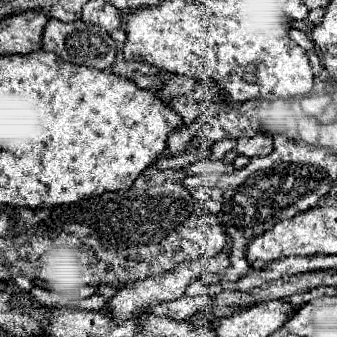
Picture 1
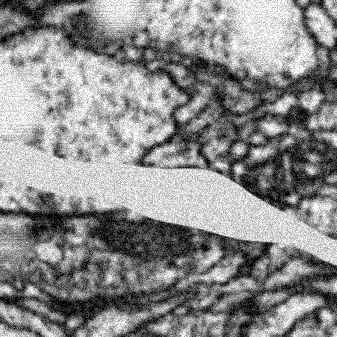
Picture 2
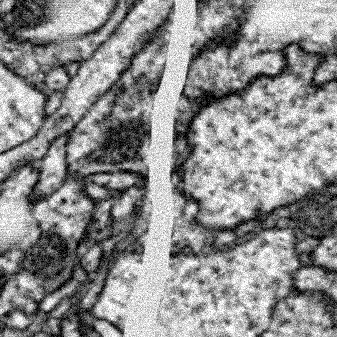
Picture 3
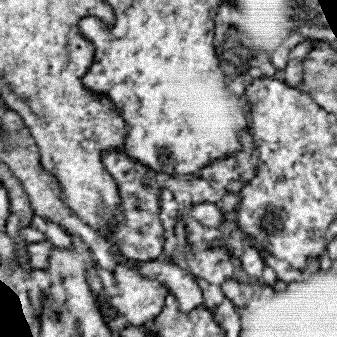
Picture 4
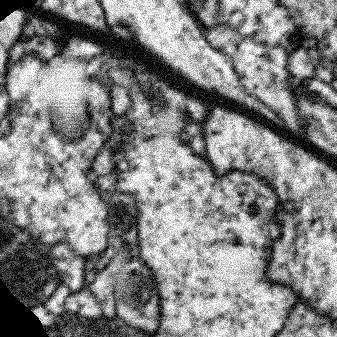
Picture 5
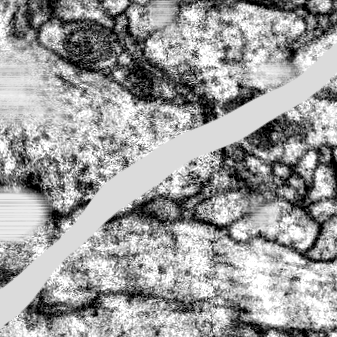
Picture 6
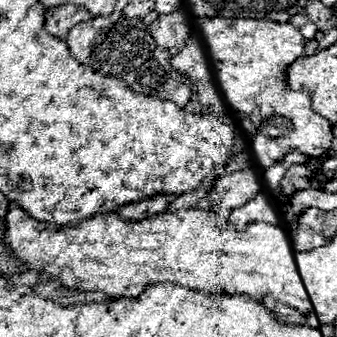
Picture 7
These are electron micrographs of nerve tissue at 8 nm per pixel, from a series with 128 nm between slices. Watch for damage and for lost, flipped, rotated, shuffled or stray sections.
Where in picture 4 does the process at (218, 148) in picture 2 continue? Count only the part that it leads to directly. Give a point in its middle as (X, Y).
(209, 216)

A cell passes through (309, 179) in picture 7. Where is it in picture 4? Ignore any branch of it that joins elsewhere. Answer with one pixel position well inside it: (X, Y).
(252, 262)

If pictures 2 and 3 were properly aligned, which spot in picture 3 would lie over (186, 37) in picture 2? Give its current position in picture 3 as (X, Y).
(243, 262)

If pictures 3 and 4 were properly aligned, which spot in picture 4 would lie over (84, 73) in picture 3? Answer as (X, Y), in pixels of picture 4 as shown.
(61, 225)

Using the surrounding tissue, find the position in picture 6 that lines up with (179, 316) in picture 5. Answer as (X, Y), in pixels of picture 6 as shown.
(32, 56)

